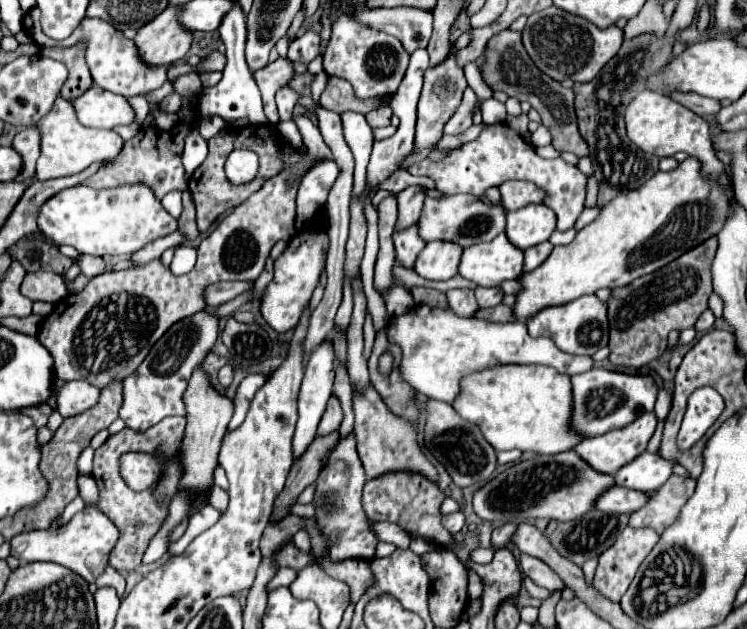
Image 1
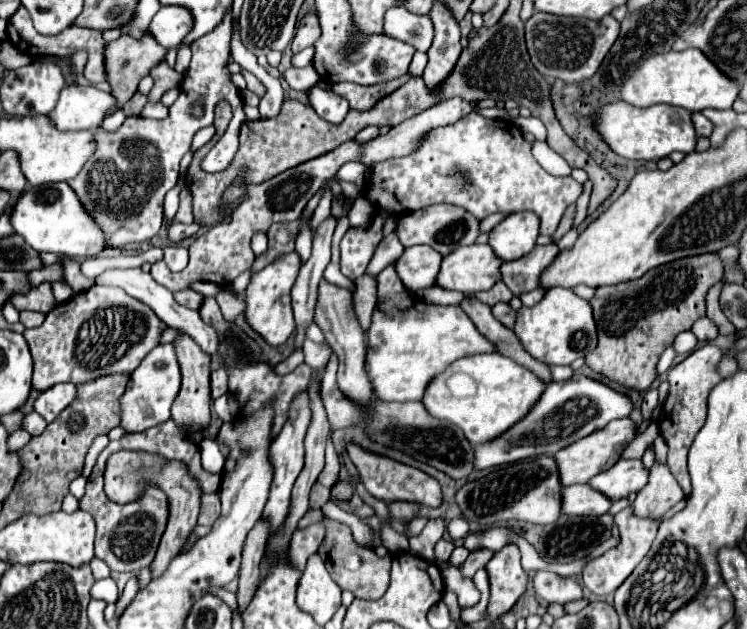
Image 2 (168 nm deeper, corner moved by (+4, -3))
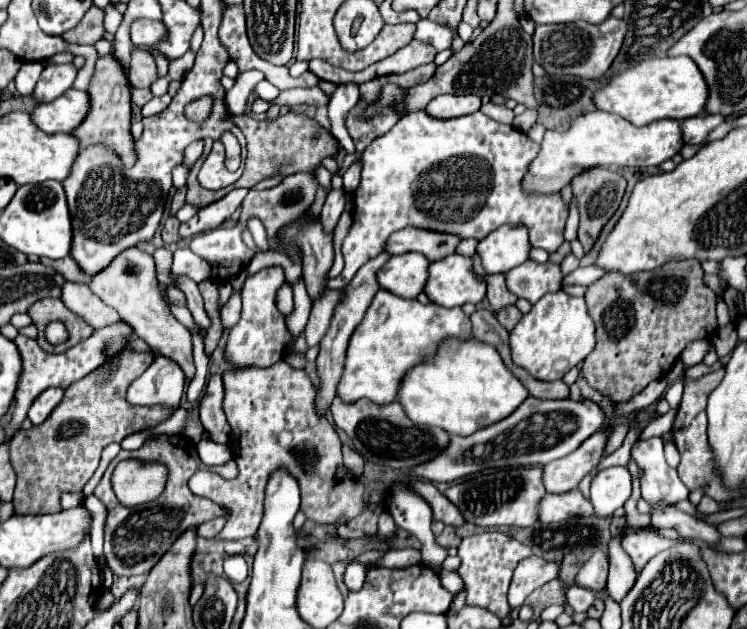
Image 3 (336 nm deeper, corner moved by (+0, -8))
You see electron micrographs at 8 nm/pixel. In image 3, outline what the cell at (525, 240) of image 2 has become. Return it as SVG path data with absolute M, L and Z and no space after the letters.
M502 225L486 239L478 241L476 253L486 273L506 273L528 259L530 243L526 227Z

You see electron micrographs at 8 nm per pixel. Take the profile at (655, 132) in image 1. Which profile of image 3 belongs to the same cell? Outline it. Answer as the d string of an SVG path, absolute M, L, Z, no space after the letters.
M592 111L578 115L566 133L546 131L542 139L542 149L530 163L526 175L522 177L522 189L528 193L552 195L560 193L572 179L592 167L650 167L672 159L682 147L680 123L674 119L662 119L646 127L634 127L626 119L606 111Z

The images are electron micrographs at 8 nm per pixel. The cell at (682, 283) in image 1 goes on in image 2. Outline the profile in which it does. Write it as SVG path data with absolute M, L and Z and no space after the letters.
M710 252L658 266L634 282L598 288L590 300L598 326L598 346L586 356L586 364L628 388L648 390L656 380L656 362L662 350L706 314L706 294L722 276L724 264L718 252Z

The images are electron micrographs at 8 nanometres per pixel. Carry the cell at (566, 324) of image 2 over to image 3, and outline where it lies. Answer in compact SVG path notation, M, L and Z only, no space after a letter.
M564 291L544 295L530 313L522 315L510 331L510 351L514 365L526 369L534 379L562 379L594 349L594 321L586 311L582 297L570 297Z

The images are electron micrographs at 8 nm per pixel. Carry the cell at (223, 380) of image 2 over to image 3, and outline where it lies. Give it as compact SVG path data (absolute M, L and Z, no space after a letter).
M210 377L200 401L200 419L208 437L216 443L230 441L230 425L222 411L222 399L224 399L222 377Z

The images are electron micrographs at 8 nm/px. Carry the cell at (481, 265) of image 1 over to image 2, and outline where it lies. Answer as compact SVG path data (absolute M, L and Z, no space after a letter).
M490 244L462 246L454 250L454 254L444 256L436 284L462 294L490 290L494 282L502 280L500 266L502 260L494 254Z

